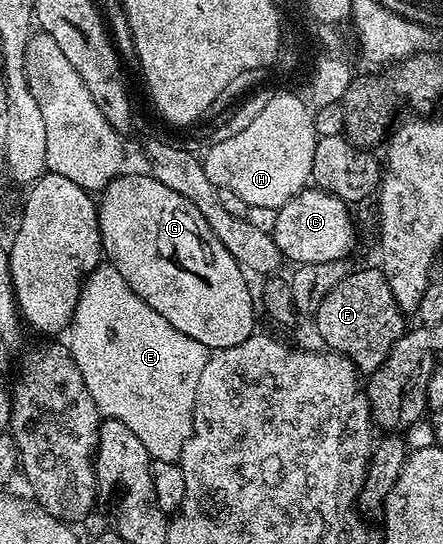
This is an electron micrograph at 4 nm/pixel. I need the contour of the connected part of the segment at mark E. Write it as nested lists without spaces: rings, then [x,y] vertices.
[[[104,262],[93,268],[84,277],[84,282],[80,286],[80,294],[76,297],[76,309],[72,315],[72,323],[66,329],[67,336],[66,347],[72,353],[74,362],[86,382],[88,392],[94,398],[94,402],[101,413],[107,419],[122,422],[130,430],[134,430],[134,434],[138,434],[138,438],[142,438],[142,446],[146,446],[148,455],[152,457],[153,461],[179,461],[184,449],[184,443],[188,441],[188,435],[192,433],[192,407],[194,406],[196,391],[198,390],[198,378],[202,378],[202,366],[206,366],[210,349],[202,346],[202,342],[194,342],[194,338],[186,338],[186,334],[182,334],[182,330],[174,330],[174,326],[170,326],[170,322],[166,322],[166,318],[162,318],[162,314],[150,310],[150,306],[146,306],[146,302],[142,302],[142,298],[138,298],[138,294],[134,294],[134,290],[130,290],[126,278],[122,278],[122,274],[118,274],[116,268]]]

